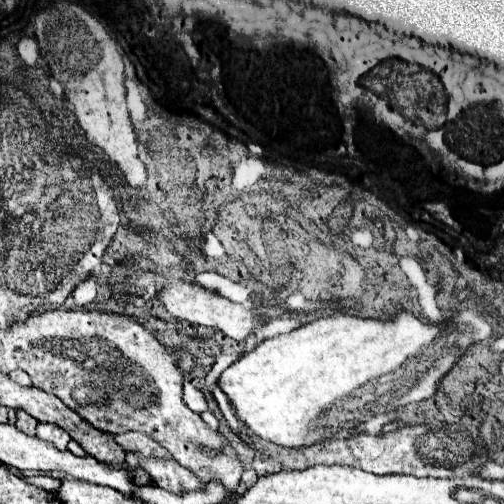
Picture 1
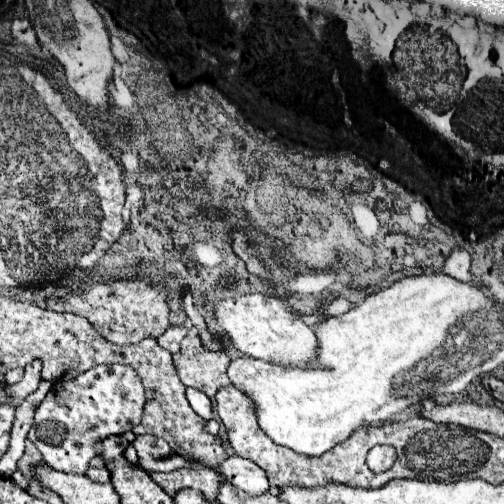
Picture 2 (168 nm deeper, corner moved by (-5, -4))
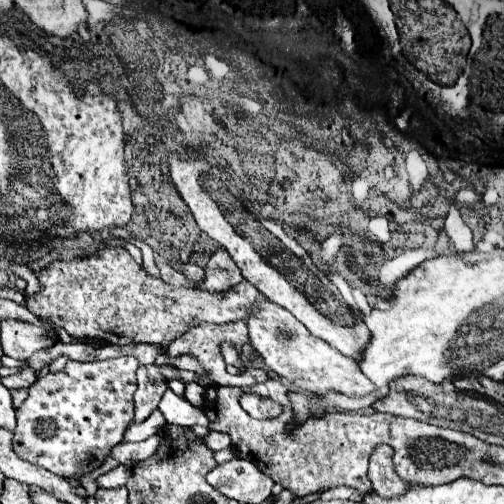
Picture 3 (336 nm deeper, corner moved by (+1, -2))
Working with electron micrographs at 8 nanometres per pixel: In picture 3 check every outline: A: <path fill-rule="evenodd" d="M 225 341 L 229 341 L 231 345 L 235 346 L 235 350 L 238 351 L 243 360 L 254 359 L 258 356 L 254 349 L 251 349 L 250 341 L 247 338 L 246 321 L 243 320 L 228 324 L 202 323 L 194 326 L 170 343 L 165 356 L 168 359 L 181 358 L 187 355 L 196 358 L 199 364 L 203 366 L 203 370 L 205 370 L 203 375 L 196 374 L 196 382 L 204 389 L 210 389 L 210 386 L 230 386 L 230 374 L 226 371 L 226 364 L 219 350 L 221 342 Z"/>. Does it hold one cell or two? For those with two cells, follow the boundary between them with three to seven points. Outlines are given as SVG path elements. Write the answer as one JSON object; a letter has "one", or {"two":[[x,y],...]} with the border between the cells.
{"A":"one"}

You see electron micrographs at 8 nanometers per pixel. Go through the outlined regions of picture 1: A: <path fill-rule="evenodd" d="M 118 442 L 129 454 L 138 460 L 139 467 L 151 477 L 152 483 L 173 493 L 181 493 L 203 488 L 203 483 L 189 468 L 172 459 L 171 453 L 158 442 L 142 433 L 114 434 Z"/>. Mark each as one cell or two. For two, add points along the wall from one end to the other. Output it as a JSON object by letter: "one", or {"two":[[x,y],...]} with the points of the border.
{"A":{"two":[[130,453],[135,451],[145,457],[154,455],[171,459]]}}

